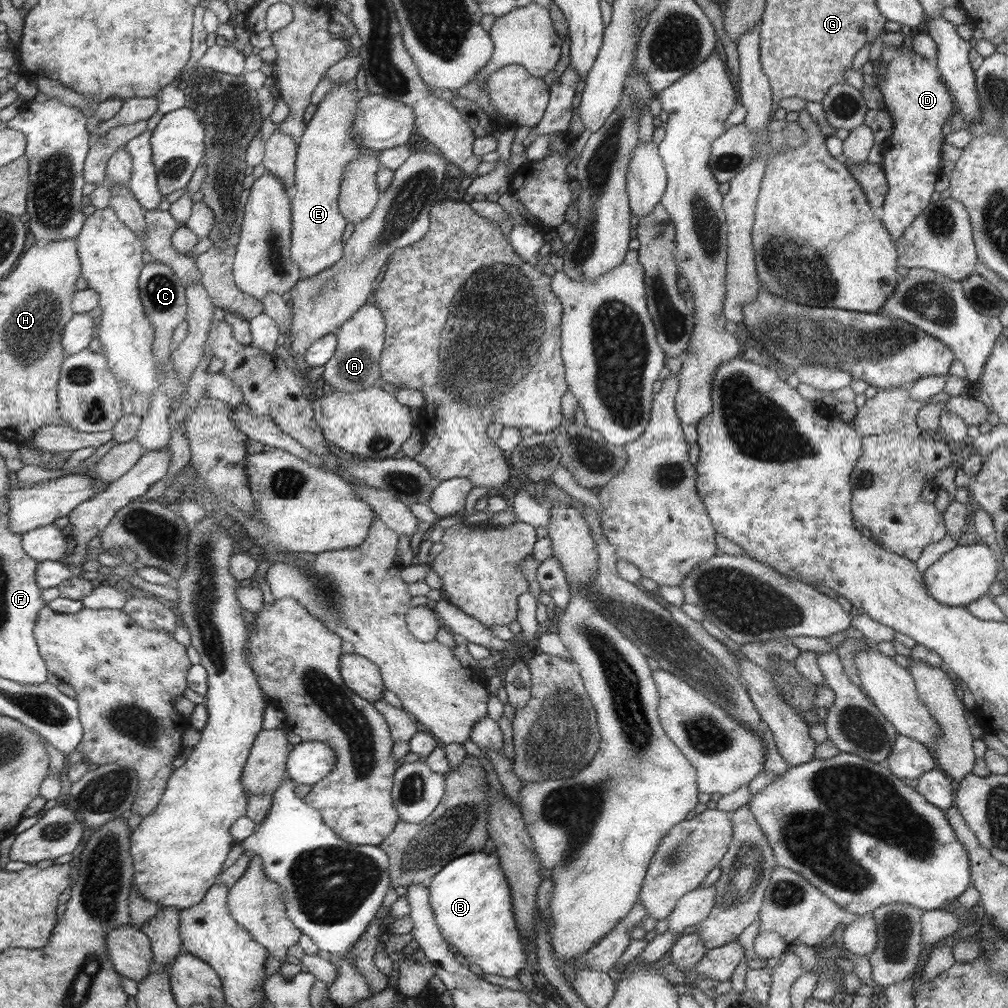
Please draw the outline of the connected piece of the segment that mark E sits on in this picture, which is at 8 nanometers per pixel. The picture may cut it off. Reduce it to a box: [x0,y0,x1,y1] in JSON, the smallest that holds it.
[290,79,361,277]

